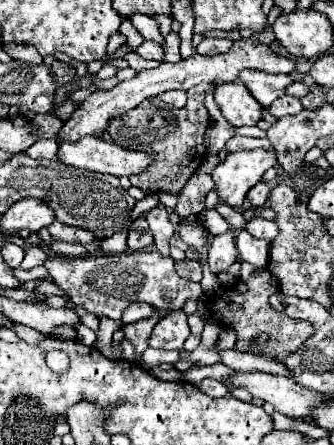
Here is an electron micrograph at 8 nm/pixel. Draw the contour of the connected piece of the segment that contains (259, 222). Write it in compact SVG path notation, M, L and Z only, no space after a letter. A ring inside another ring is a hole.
M262 217L250 219L246 231L248 231L250 235L254 235L256 239L264 239L264 241L268 241L268 243L278 237L278 227L276 227L276 223L274 223L274 221L266 221L266 219L262 219Z

